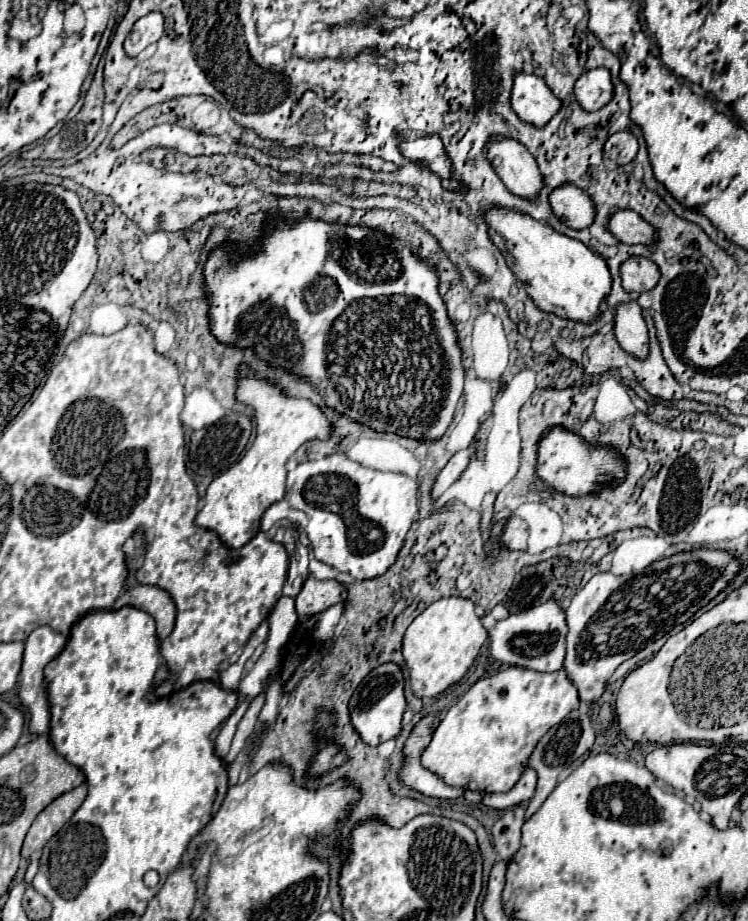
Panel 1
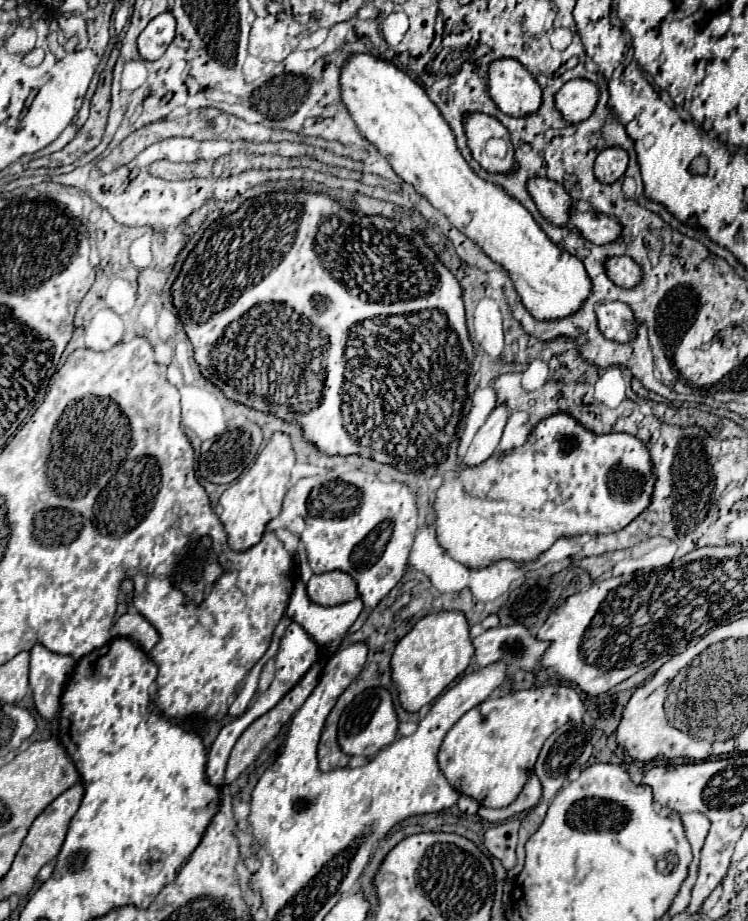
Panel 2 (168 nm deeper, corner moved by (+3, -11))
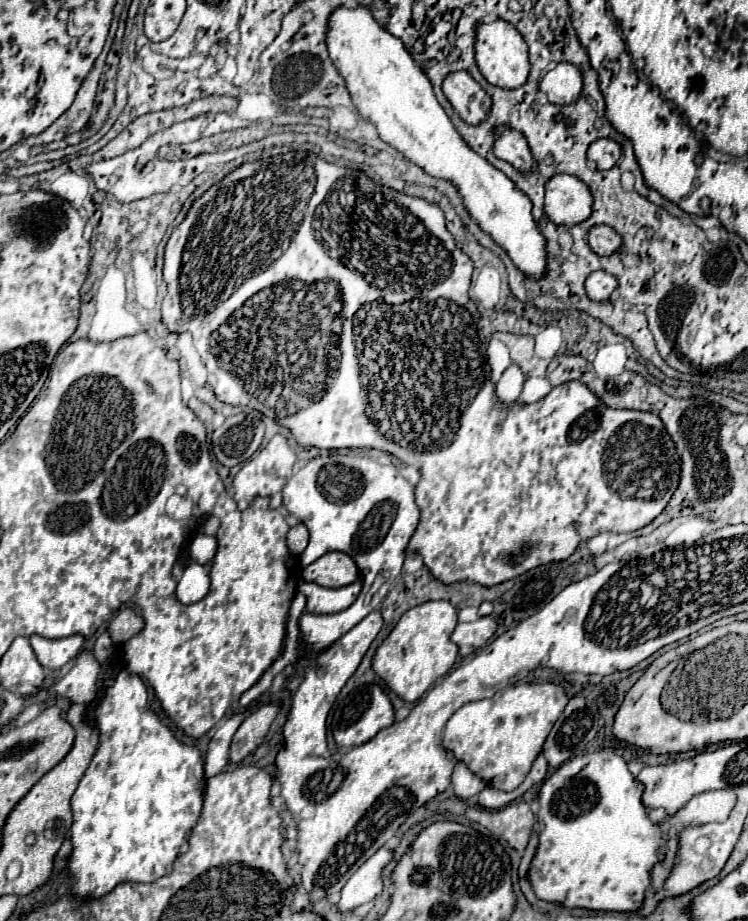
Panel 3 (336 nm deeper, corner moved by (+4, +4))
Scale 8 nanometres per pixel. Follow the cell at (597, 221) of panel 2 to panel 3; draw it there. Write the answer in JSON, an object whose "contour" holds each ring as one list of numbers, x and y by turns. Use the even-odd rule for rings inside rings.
{"contour":[[557,174,545,184,545,214,559,226,585,222,593,212,589,188,569,174]]}

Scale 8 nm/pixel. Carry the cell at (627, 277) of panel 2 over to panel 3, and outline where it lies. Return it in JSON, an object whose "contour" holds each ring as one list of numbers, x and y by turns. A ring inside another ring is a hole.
{"contour":[[595,226,589,230,589,246,599,256,611,256,621,250,623,240,621,236,609,226]]}

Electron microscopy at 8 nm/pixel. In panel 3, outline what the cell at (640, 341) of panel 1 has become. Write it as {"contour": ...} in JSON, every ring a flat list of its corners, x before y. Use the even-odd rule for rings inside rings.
{"contour":[[597,270,597,272,593,272,587,278,585,288,587,288,587,296,591,300,595,300,595,302,607,302,611,298,611,292,617,290,617,278,609,276,603,270]]}

